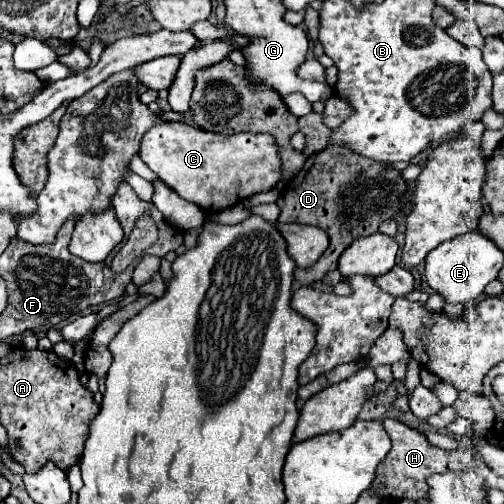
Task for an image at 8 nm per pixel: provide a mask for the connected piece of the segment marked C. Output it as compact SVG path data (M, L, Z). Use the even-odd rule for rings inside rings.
M164 121L146 132L140 158L168 188L184 200L198 204L204 212L220 212L244 198L272 190L280 180L282 168L278 146L270 134L240 132L226 136L175 121ZM236 158L250 158L254 164L250 164L250 170L246 172L244 164L242 168L230 164L230 160L234 162Z

